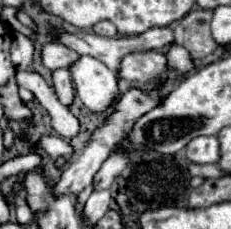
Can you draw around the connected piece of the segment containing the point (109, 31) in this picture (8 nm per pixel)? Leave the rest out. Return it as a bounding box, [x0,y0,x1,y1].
[93,21,117,37]

